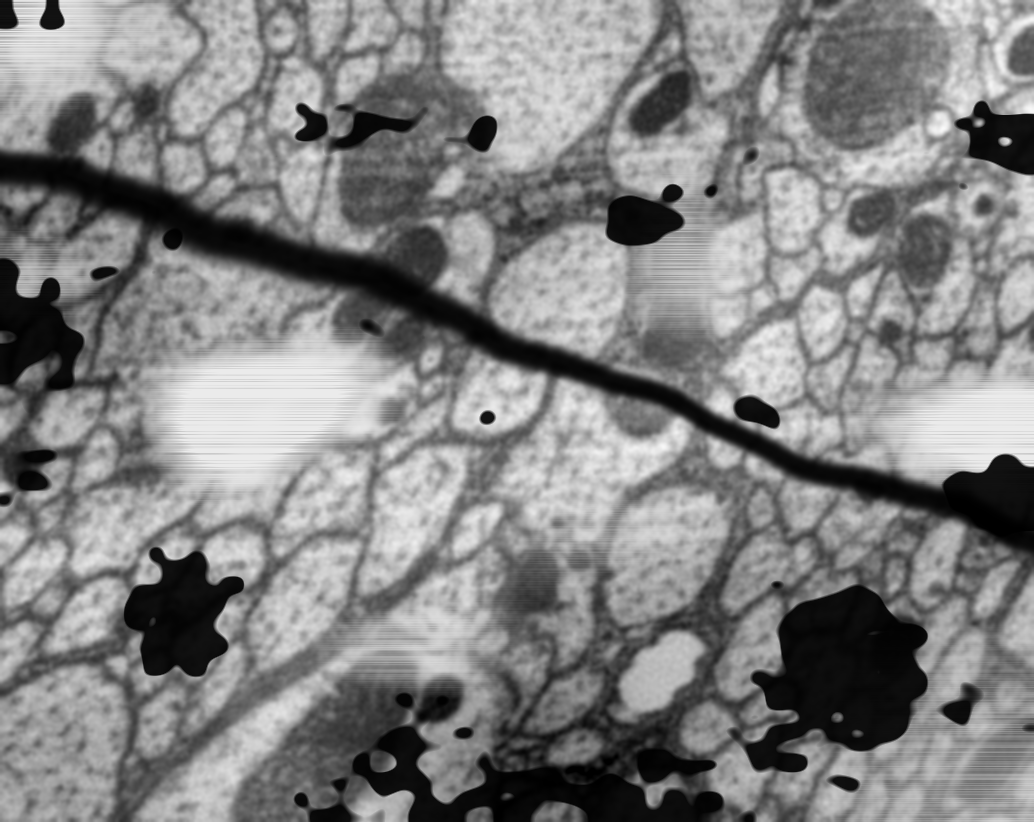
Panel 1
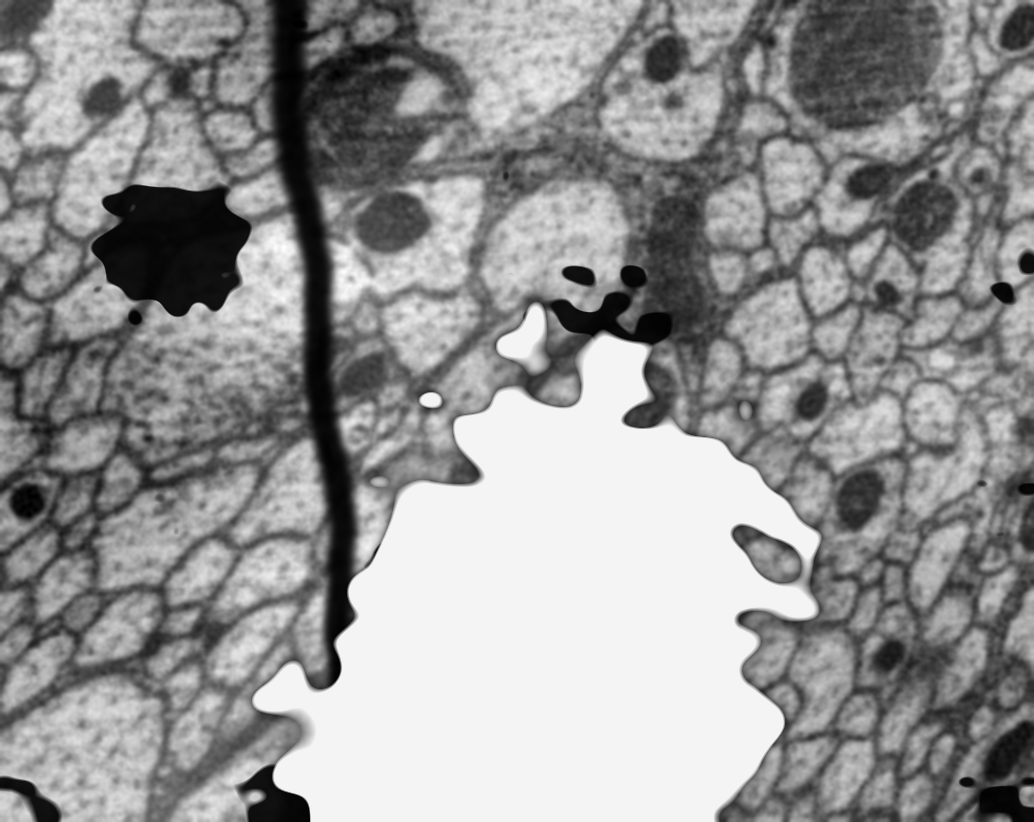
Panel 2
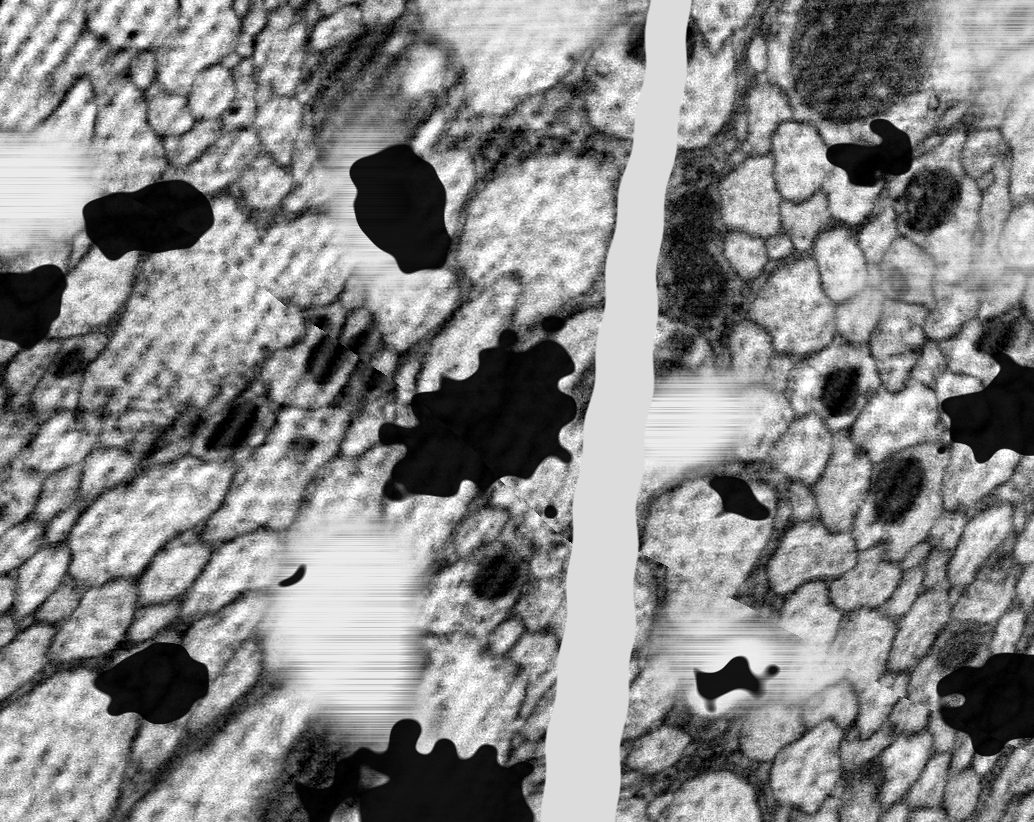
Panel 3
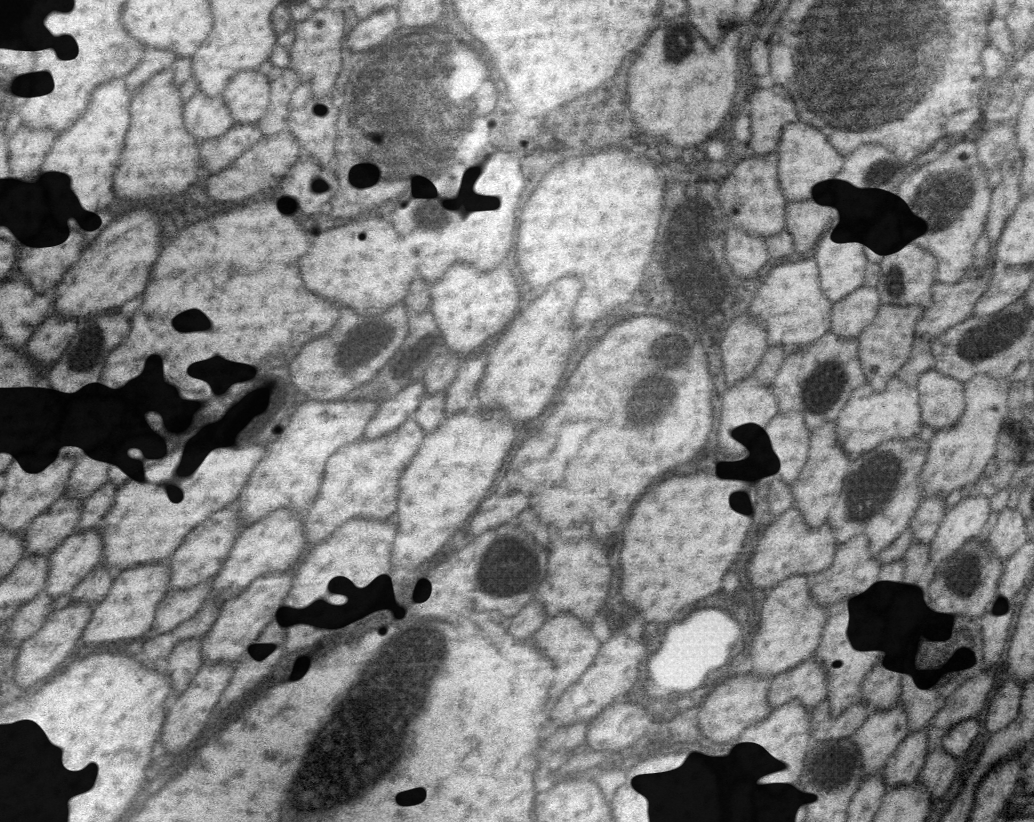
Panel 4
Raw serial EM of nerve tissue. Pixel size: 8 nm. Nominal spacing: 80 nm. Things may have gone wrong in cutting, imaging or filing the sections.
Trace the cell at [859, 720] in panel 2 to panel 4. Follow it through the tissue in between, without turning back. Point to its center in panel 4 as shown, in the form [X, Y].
[883, 685]

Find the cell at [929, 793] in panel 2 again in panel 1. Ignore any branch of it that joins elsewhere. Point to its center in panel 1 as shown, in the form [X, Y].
[910, 803]

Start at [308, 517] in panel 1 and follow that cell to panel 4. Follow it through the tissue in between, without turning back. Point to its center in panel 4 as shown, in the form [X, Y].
[361, 481]

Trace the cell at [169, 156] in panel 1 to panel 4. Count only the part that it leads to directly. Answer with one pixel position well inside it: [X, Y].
[205, 118]

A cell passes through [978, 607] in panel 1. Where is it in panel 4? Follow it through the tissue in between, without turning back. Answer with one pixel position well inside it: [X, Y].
[1018, 570]

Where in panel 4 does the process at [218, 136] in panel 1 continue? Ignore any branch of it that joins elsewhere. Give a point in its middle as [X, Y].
[248, 94]

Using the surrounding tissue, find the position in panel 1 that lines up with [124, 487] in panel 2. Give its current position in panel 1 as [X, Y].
[113, 454]

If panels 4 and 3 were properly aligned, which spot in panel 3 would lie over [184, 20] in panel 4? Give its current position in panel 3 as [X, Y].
[156, 10]

